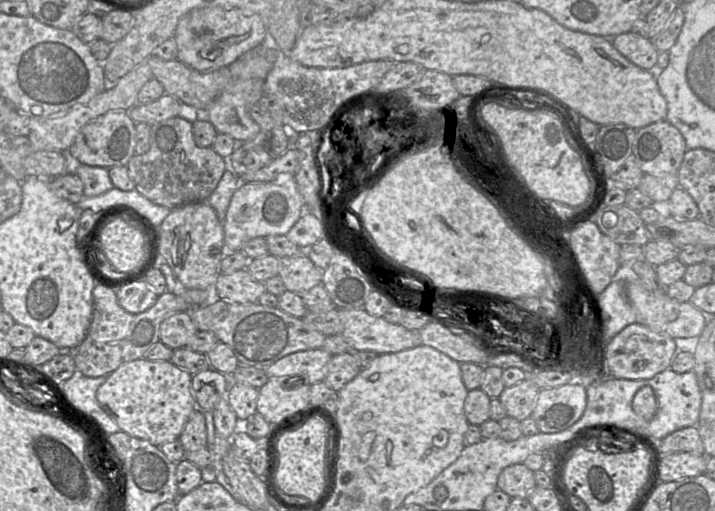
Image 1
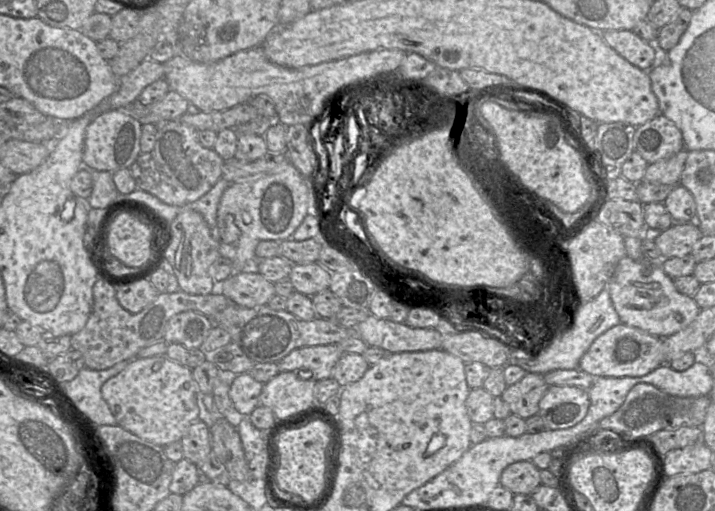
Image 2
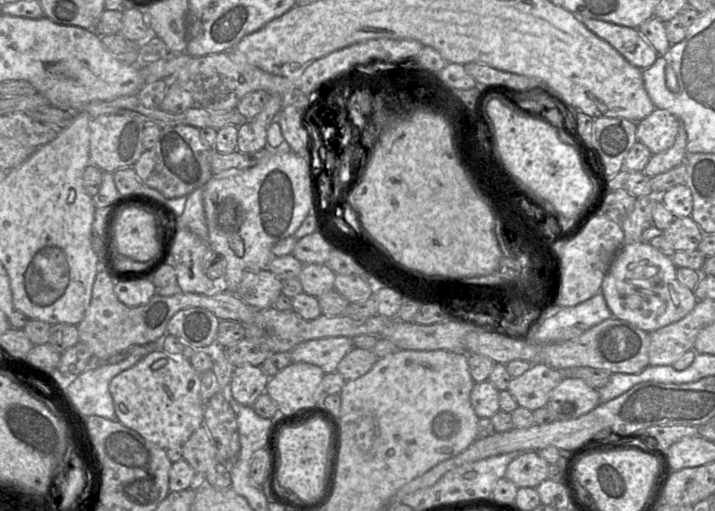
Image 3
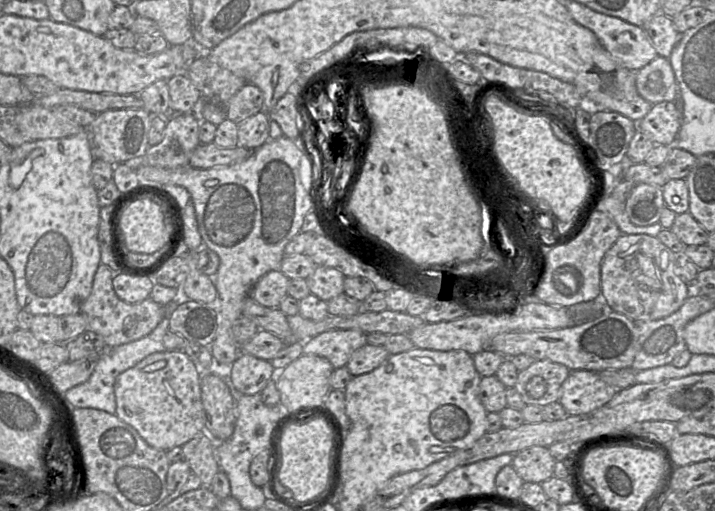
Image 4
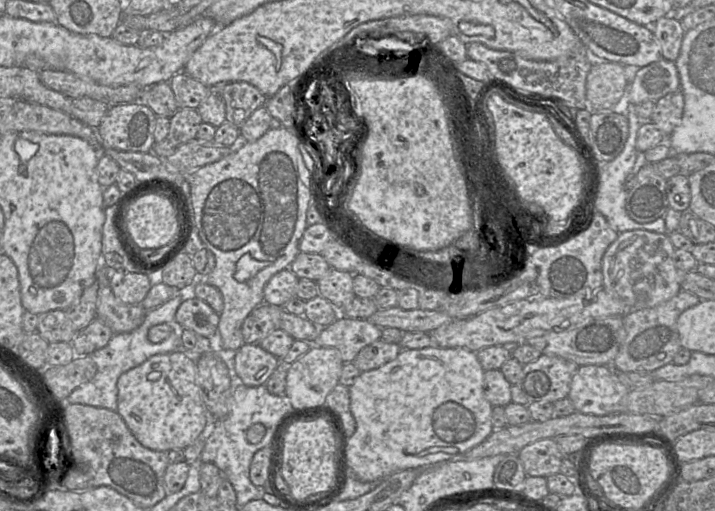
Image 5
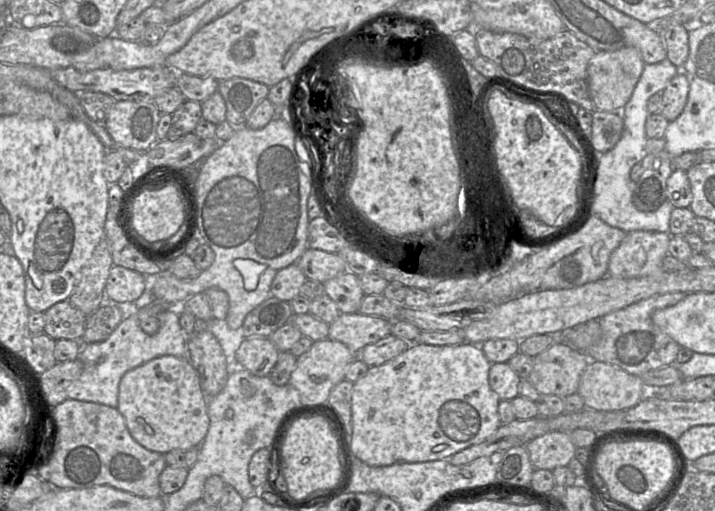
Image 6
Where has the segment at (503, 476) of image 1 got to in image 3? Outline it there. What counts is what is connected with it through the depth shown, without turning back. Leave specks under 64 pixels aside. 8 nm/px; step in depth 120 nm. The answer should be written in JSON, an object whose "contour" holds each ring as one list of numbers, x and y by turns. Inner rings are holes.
{"contour":[[538,451,522,452,509,463,504,477,518,488,536,488,542,481,548,479,548,465]]}

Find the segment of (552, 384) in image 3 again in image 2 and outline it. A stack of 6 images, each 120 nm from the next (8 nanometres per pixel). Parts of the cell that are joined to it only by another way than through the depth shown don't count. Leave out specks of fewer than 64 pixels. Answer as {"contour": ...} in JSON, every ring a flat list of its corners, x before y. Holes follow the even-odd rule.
{"contour":[[527,372,517,383,507,386,501,397,509,405,512,414,523,419,538,414,539,402,549,388,543,375,544,374]]}

